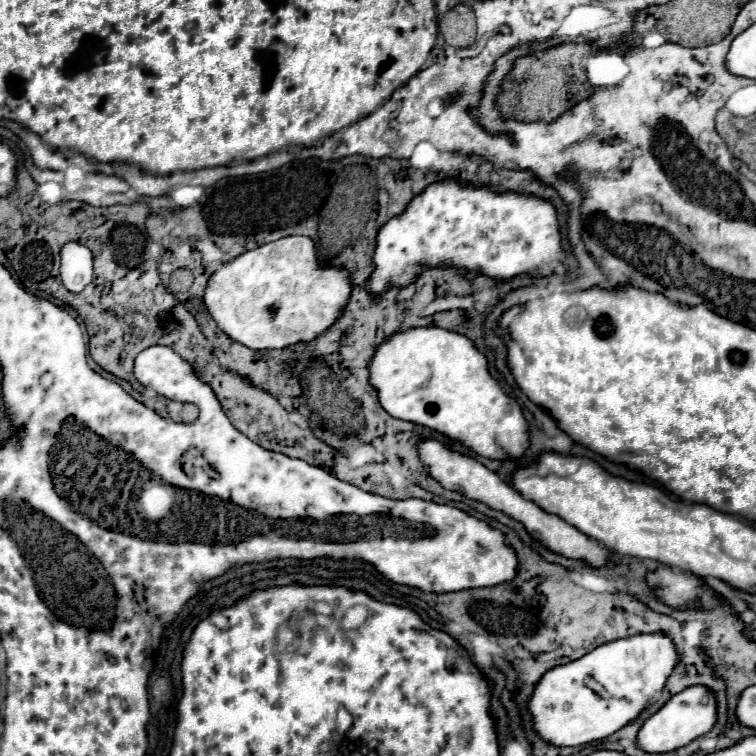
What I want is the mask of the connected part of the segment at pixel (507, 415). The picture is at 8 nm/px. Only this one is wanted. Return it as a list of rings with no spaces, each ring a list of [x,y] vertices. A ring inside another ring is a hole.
[[[438,326],[406,328],[404,332],[396,332],[396,336],[388,336],[388,340],[376,348],[376,356],[372,356],[372,364],[368,364],[368,372],[372,388],[380,392],[382,408],[394,418],[416,422],[452,440],[460,440],[464,446],[486,458],[520,458],[528,446],[528,426],[520,406],[506,396],[500,384],[490,376],[484,354],[480,354],[476,346],[458,332]]]

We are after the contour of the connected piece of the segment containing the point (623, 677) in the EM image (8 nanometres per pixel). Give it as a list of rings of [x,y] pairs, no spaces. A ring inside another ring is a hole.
[[[664,632],[636,634],[624,640],[602,644],[596,650],[582,656],[580,660],[568,662],[564,666],[556,666],[542,676],[528,704],[534,720],[534,728],[546,742],[554,746],[582,746],[592,740],[602,740],[640,716],[640,712],[646,708],[646,702],[650,702],[658,692],[664,690],[664,684],[668,682],[668,676],[672,674],[672,668],[676,668],[678,662],[680,662],[680,652],[674,640]],[[588,676],[592,676],[602,688],[610,688],[610,690],[598,692],[594,688],[588,688],[584,684],[584,678]]]

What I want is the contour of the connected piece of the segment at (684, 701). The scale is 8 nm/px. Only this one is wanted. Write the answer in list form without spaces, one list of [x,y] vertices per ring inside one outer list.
[[[692,686],[686,688],[684,692],[678,692],[672,696],[654,716],[650,716],[644,726],[638,732],[638,744],[646,752],[672,752],[676,748],[682,748],[696,738],[708,734],[718,720],[718,702],[716,702],[716,692],[706,686]]]

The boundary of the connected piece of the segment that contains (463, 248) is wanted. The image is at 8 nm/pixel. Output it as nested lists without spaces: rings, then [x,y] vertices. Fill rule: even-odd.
[[[442,180],[430,184],[420,196],[416,196],[402,216],[388,220],[378,232],[378,244],[374,252],[376,270],[368,284],[368,290],[380,294],[390,286],[406,286],[420,272],[420,266],[460,266],[468,270],[468,276],[484,272],[492,278],[510,280],[522,272],[548,276],[566,272],[566,256],[560,250],[558,220],[554,206],[546,200],[524,194],[494,194],[490,188],[466,188],[454,180]]]

